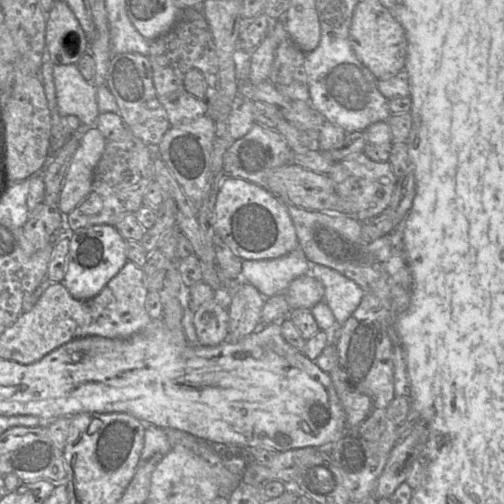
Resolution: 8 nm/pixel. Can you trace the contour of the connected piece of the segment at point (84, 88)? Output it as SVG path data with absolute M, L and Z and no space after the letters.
M53 65L53 81L57 113L77 116L83 127L95 126L100 114L97 87L84 79L77 65Z

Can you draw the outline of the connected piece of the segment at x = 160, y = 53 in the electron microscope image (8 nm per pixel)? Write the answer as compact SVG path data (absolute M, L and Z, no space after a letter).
M183 7L171 30L149 40L149 54L157 96L171 126L180 126L206 115L209 100L218 88L219 65L210 27L201 10Z

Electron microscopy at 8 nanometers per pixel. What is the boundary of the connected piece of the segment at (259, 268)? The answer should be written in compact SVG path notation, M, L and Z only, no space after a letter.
M299 248L275 259L243 260L241 278L270 298L284 293L293 280L310 270L311 262Z

